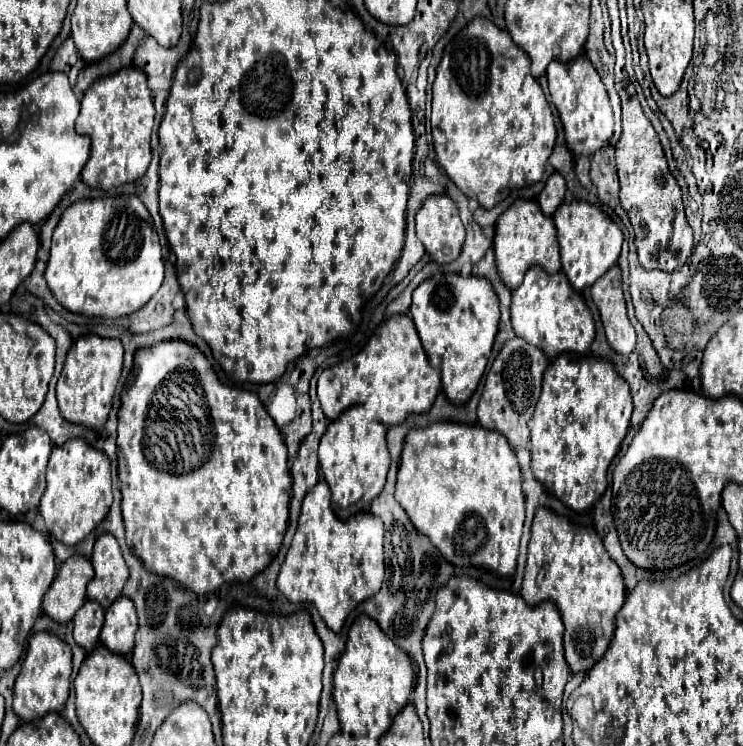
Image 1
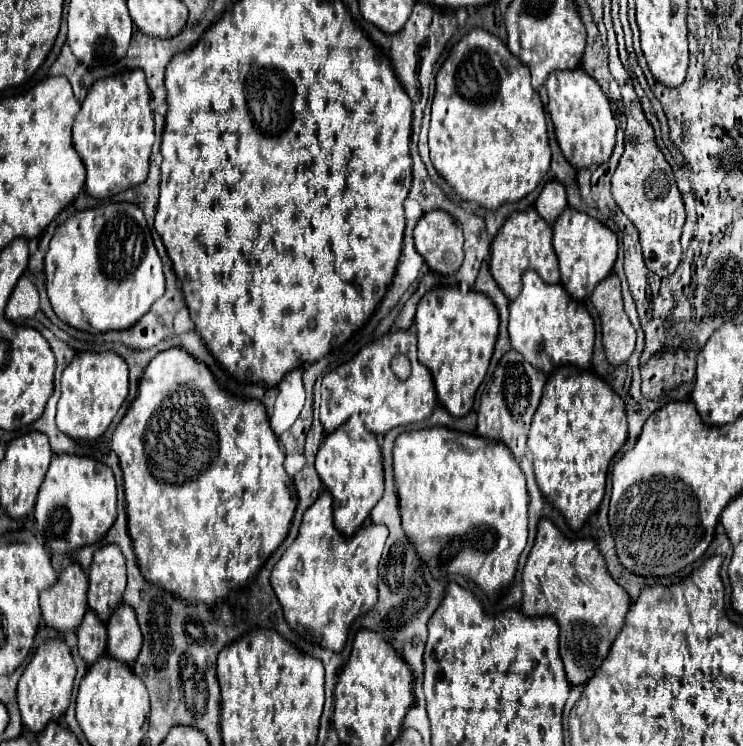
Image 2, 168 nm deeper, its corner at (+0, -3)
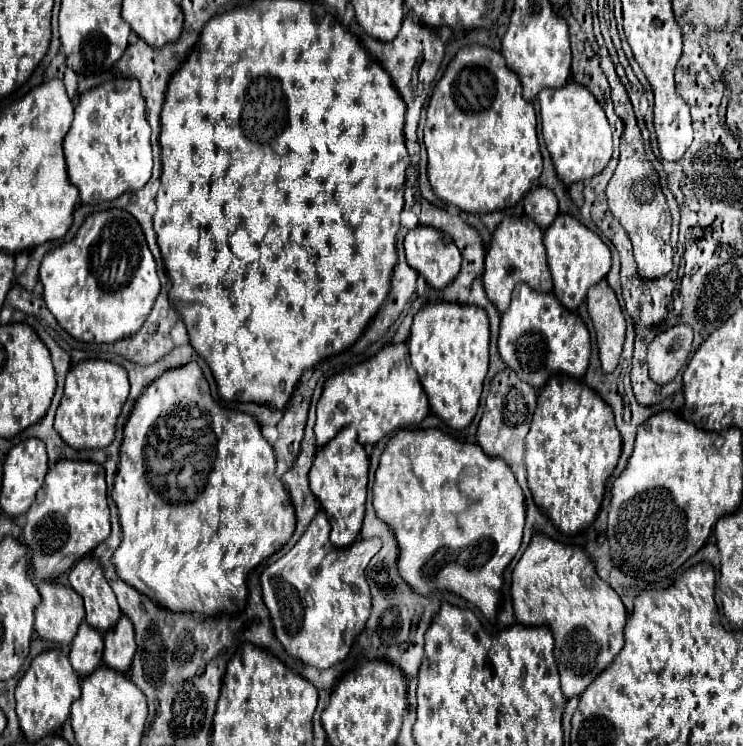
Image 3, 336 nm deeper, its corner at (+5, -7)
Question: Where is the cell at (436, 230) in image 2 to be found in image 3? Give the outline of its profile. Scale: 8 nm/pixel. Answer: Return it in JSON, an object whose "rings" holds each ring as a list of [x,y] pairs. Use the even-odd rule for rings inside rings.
{"rings":[[[416,226],[404,238],[408,264],[440,290],[446,288],[460,272],[462,256],[448,236],[432,226]]]}

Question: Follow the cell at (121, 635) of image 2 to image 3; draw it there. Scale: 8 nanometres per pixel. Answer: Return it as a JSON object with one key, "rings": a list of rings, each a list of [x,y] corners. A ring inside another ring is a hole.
{"rings":[[[120,616],[120,620],[104,634],[104,664],[118,672],[126,672],[134,652],[134,626],[128,616]]]}

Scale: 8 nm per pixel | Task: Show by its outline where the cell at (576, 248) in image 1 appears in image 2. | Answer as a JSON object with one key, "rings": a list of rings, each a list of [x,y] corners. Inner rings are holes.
{"rings":[[[569,206],[553,224],[553,248],[561,268],[561,284],[567,288],[567,292],[571,292],[571,296],[575,296],[575,300],[585,300],[593,288],[613,270],[617,260],[617,236],[589,214]]]}

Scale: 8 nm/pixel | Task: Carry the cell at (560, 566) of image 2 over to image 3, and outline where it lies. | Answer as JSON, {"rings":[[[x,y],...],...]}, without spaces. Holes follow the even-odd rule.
{"rings":[[[536,532],[512,572],[512,602],[520,624],[546,624],[550,628],[566,698],[580,696],[622,650],[626,608],[620,596],[594,572],[592,560],[578,546],[560,544]]]}

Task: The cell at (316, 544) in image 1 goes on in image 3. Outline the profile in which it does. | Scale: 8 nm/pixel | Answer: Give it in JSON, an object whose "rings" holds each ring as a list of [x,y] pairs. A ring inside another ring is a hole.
{"rings":[[[320,510],[302,540],[260,576],[264,604],[270,610],[276,638],[290,656],[316,668],[330,668],[342,662],[354,638],[362,632],[372,606],[364,570],[382,548],[382,540],[374,536],[336,550],[328,534],[330,524],[324,510]]]}

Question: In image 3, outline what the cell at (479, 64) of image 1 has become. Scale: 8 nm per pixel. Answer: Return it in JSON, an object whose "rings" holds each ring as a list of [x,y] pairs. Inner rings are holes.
{"rings":[[[464,46],[446,66],[426,108],[424,144],[428,150],[428,178],[436,196],[466,212],[486,214],[510,208],[532,190],[542,174],[534,106],[524,100],[518,74],[506,66],[498,52],[486,46]]]}

